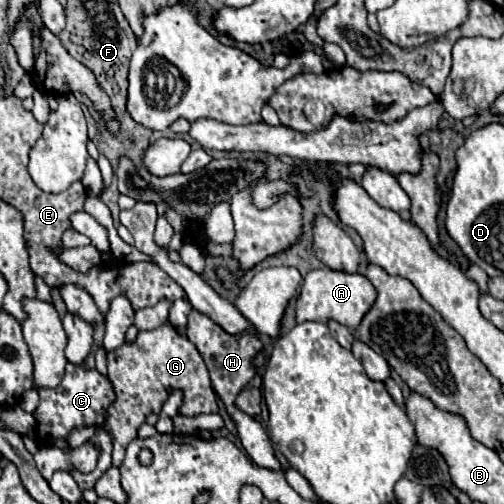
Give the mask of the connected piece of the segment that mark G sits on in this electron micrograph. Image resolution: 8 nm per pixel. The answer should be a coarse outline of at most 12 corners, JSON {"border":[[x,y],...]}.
{"border":[[171,323],[109,351],[113,465],[173,391],[219,411],[197,347]]}

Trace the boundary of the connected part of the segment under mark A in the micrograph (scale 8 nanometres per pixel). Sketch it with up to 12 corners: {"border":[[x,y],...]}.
{"border":[[315,269],[297,297],[297,323],[355,331],[375,303],[361,273]]}

